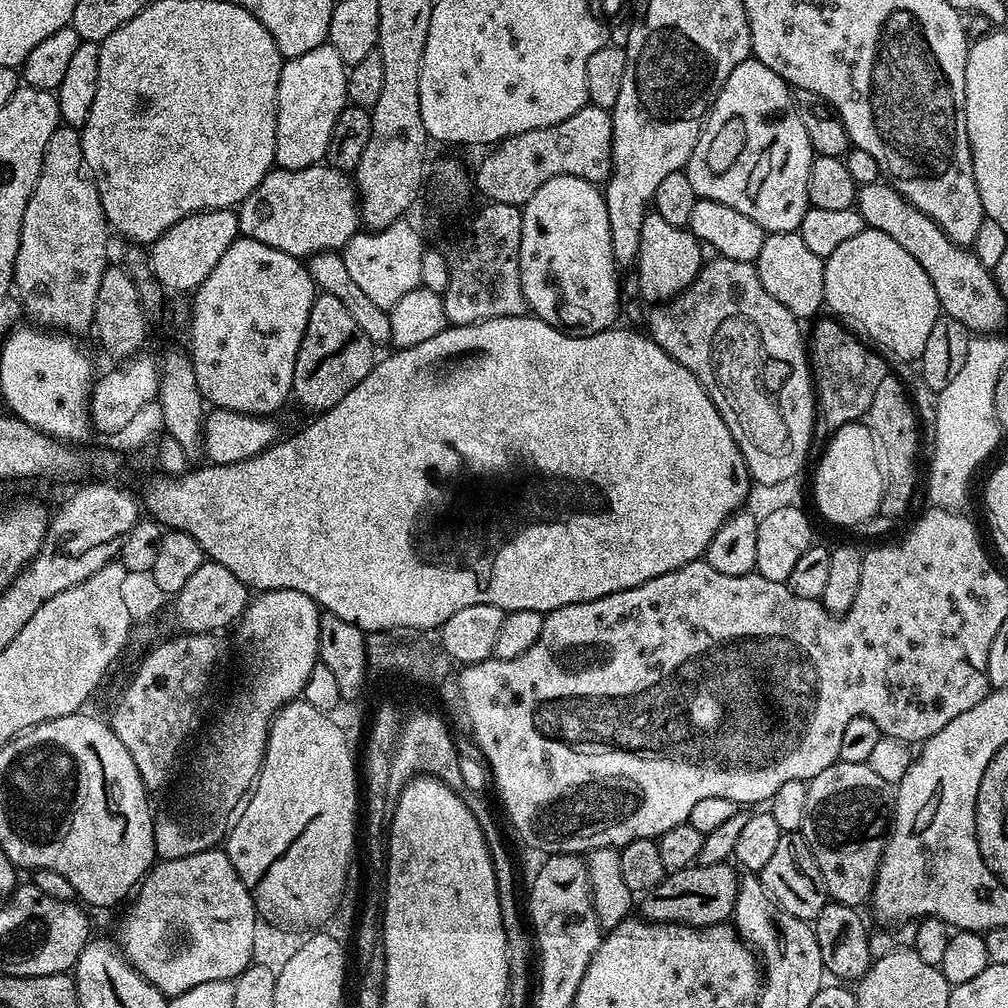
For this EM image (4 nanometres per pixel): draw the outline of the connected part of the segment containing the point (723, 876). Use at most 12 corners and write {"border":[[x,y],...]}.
{"border":[[731,863],[667,873],[643,919],[705,928],[731,917]]}

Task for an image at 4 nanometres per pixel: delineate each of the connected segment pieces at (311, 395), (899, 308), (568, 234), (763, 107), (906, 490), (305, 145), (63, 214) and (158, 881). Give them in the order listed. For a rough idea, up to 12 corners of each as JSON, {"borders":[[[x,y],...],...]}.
{"borders":[[[334,294],[312,303],[294,400],[319,414],[374,367]],[[869,227],[824,260],[824,303],[919,361],[942,315],[926,270]],[[550,178],[522,206],[531,315],[589,336],[621,303],[603,191]],[[734,66],[686,165],[699,199],[797,231],[814,151],[781,76]],[[896,374],[882,378],[862,423],[882,474],[879,515],[916,492],[916,412]],[[327,42],[281,63],[276,164],[327,157],[348,68]],[[56,128],[12,275],[37,325],[93,327],[110,225]],[[227,851],[160,860],[116,928],[166,998],[253,963]]]}

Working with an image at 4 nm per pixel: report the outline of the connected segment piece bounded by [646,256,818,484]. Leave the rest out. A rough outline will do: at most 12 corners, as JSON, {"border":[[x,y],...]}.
{"border":[[719,256],[646,316],[757,484],[801,475],[801,321]]}

